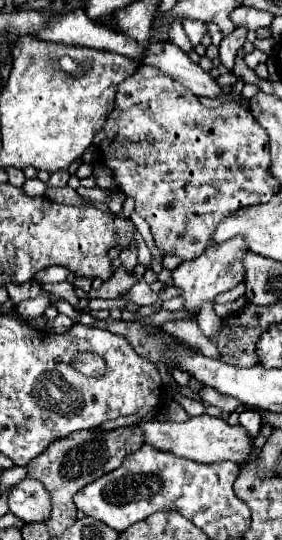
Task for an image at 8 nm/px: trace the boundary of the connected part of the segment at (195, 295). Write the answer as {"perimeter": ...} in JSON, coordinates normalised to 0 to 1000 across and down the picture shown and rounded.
{"perimeter":[[[819,441],[791,452],[741,452],[706,478],[684,478],[677,485],[642,485],[613,500],[613,522],[649,537],[656,552],[656,574],[713,570],[727,556],[755,556],[755,548],[805,541],[833,533],[848,522],[862,522],[862,470],[876,470],[876,452],[862,441]]]}

